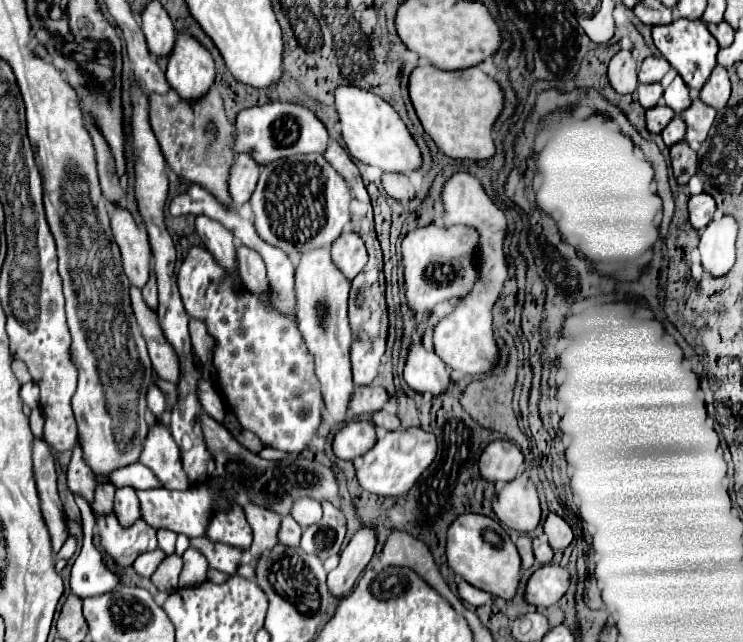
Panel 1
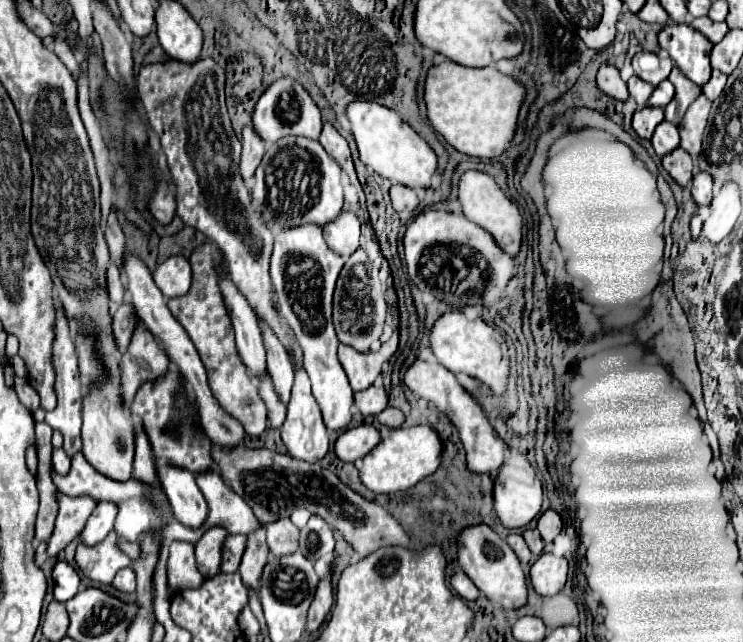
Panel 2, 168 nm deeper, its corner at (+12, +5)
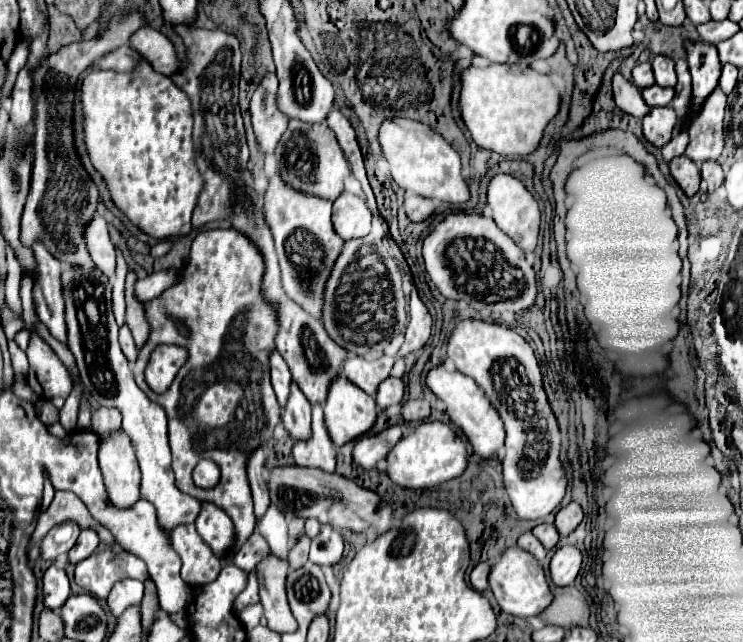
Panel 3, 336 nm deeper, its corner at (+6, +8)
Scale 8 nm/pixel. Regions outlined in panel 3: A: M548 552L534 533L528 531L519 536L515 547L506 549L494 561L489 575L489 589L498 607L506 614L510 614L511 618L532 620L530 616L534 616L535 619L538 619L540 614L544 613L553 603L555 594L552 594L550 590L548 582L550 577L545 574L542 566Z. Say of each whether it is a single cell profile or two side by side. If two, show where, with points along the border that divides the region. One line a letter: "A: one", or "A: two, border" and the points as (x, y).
A: two, border (517, 545), (529, 552), (541, 564)

